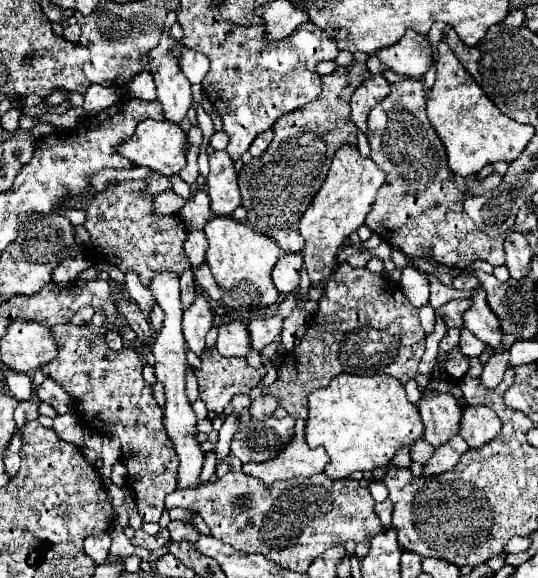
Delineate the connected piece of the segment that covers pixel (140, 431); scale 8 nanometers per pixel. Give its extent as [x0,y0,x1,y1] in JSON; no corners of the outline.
[43,323,179,523]

